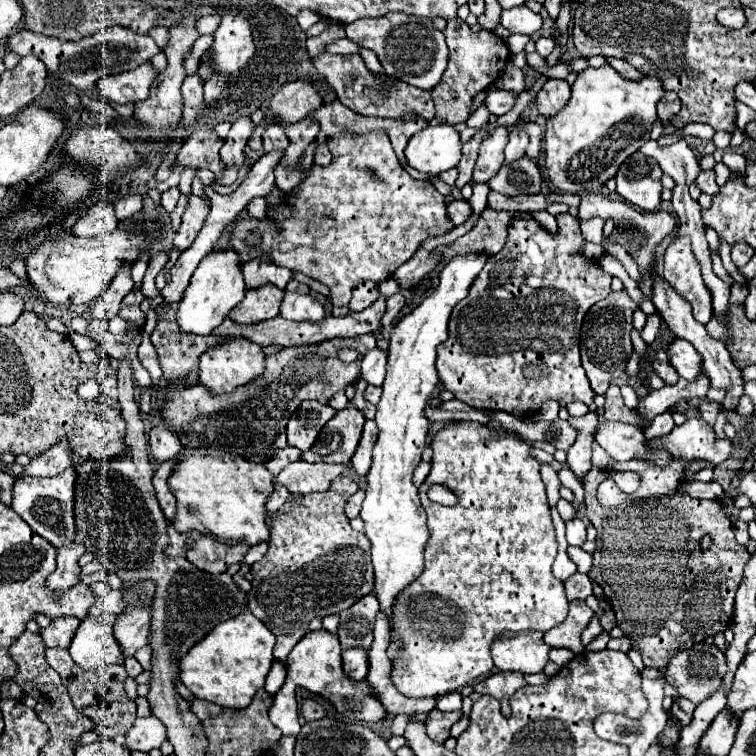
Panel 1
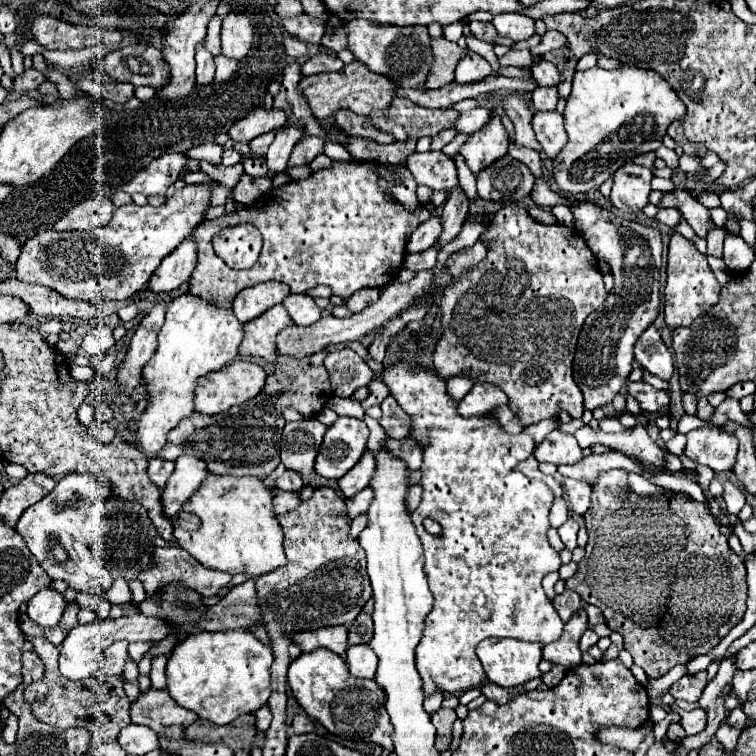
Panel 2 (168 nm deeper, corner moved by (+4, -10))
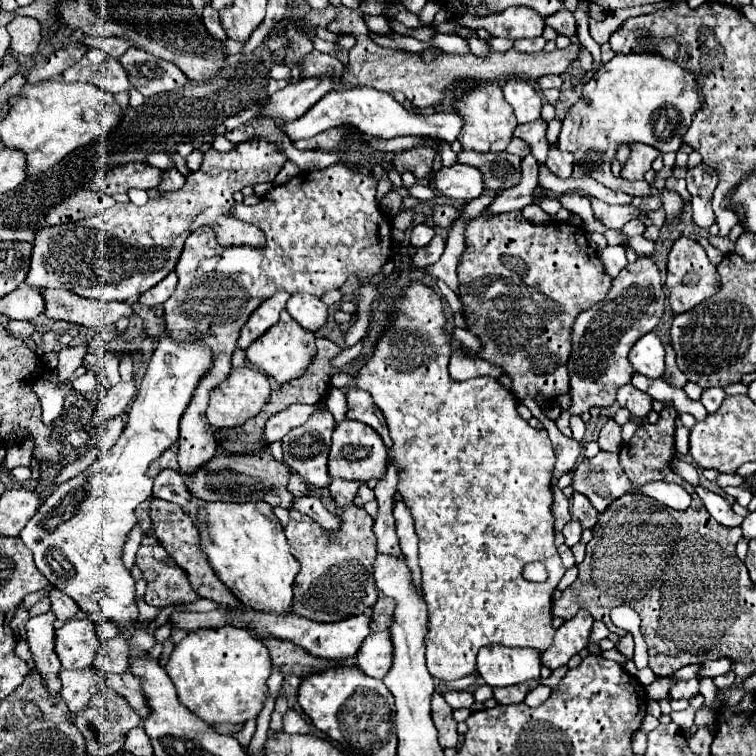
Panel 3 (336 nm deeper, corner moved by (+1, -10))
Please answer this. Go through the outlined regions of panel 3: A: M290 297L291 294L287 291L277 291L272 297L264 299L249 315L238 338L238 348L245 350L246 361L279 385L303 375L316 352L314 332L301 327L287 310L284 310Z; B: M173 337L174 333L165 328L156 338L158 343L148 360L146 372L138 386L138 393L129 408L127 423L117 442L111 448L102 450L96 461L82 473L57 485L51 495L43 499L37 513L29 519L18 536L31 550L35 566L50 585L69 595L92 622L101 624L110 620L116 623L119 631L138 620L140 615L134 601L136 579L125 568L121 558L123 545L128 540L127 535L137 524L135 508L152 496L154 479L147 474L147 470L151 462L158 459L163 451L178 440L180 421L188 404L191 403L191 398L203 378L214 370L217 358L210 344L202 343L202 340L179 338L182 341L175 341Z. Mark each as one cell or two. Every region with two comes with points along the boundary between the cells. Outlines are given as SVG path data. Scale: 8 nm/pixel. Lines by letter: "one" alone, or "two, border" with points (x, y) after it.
A: two, border (283, 310), (274, 323), (256, 338), (246, 350)
B: one

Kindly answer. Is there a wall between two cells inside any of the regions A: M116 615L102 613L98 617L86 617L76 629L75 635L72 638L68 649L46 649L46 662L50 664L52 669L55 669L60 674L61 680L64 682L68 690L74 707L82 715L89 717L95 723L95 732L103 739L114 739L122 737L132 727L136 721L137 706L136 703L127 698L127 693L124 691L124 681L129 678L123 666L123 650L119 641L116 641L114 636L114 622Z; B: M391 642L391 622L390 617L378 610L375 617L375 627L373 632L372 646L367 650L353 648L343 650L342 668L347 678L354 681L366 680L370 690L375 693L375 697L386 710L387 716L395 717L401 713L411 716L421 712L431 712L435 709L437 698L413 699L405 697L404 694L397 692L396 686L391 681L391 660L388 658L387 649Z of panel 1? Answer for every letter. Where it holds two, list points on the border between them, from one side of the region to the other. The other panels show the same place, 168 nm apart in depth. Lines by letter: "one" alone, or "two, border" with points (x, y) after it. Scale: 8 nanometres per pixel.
A: two, border (68, 649), (67, 651), (73, 662), (84, 670), (94, 670), (103, 665), (122, 664)
B: two, border (367, 650), (367, 672), (365, 679)

